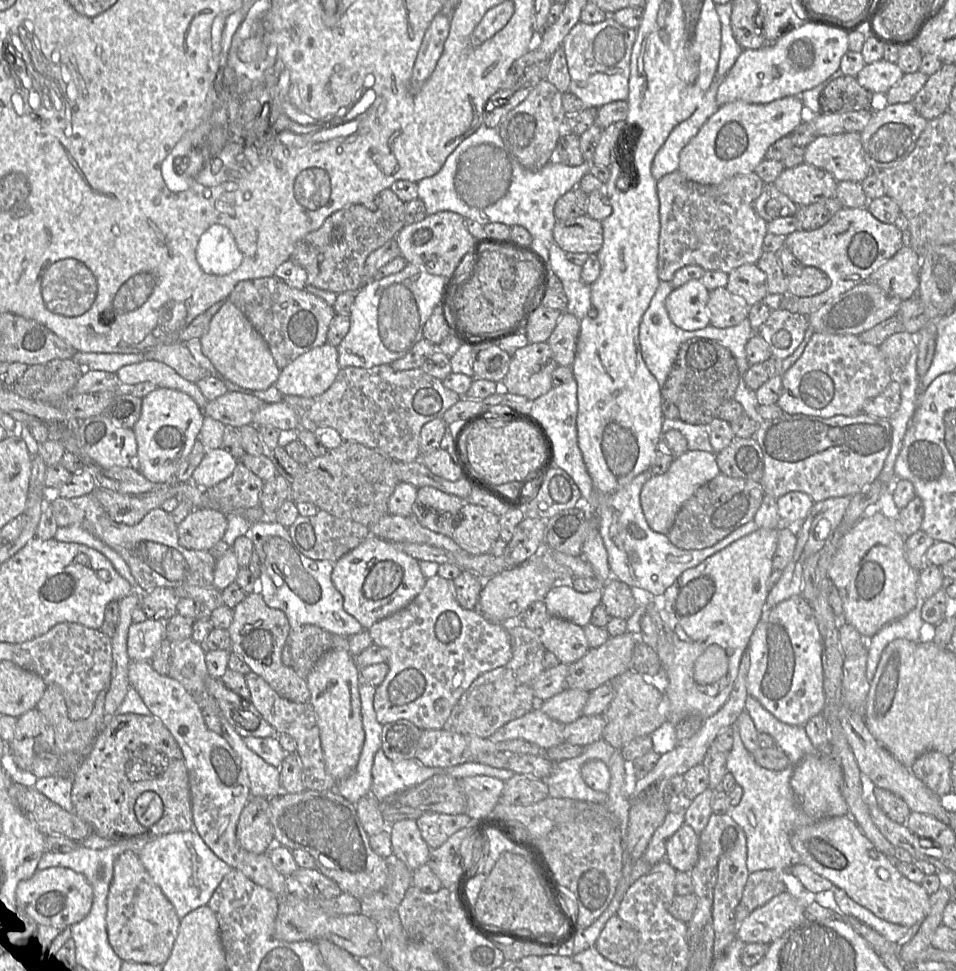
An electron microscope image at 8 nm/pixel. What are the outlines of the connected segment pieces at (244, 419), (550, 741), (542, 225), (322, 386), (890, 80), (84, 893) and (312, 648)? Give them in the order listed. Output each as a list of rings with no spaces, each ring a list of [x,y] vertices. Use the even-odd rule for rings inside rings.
[[[227,391],[209,400],[202,408],[205,416],[224,423],[226,426],[240,427],[253,423],[254,414],[265,402],[253,395]]]
[[[535,708],[506,723],[488,739],[494,742],[523,739],[547,749],[565,742],[564,724]]]
[[[481,126],[458,145],[437,174],[417,183],[418,199],[424,203],[428,215],[451,211],[482,226],[488,223],[503,223],[511,227],[509,238],[521,244],[531,244],[534,239],[554,243],[553,228],[557,222],[554,214],[555,202],[567,191],[576,188],[581,178],[589,173],[591,166],[591,161],[585,161],[579,166],[567,166],[552,160],[539,170],[528,170],[506,147],[497,128]]]
[[[326,343],[301,354],[282,368],[274,385],[283,395],[315,396],[325,392],[333,384],[339,371],[337,347]]]
[[[881,59],[866,64],[856,75],[858,83],[871,92],[886,94],[895,85],[904,73],[897,63]]]
[[[51,867],[37,870],[35,874],[21,881],[17,887],[17,903],[40,924],[71,926],[87,916],[93,902],[93,890],[80,873],[65,867]]]
[[[305,624],[291,628],[282,652],[282,661],[305,678],[326,652],[345,650],[356,656],[371,645],[373,641],[367,630],[344,636]]]

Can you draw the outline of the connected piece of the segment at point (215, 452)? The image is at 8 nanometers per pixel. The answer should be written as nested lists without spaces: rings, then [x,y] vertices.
[[[222,448],[207,450],[191,475],[198,486],[211,487],[229,477],[239,461]]]

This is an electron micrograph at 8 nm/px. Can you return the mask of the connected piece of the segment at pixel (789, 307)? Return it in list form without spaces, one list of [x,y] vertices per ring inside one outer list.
[[[843,207],[822,227],[795,231],[785,236],[785,247],[803,266],[823,271],[830,279],[830,286],[826,291],[811,297],[784,295],[780,309],[808,316],[828,301],[867,282],[874,271],[906,244],[905,233],[895,224],[879,221],[866,208]]]

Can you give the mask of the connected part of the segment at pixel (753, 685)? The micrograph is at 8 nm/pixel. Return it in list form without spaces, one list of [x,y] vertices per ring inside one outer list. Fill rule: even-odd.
[[[793,596],[780,602],[772,608],[766,608],[761,620],[757,624],[750,638],[747,652],[749,653],[750,657],[750,667],[747,675],[747,691],[749,696],[757,699],[762,704],[762,706],[778,720],[789,725],[804,726],[809,721],[809,719],[817,714],[821,714],[825,705],[825,692],[823,687],[824,676],[822,667],[822,639],[813,610],[802,596]]]

